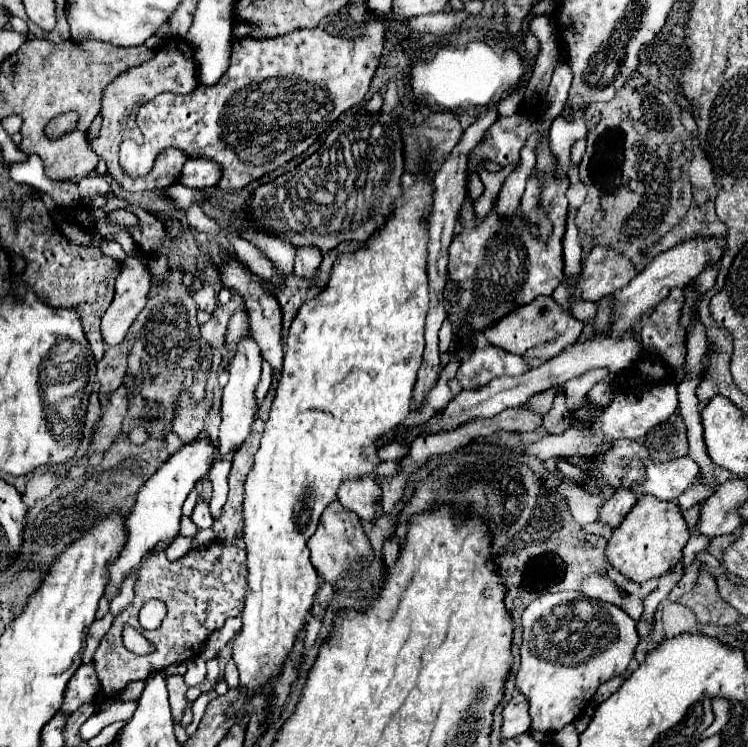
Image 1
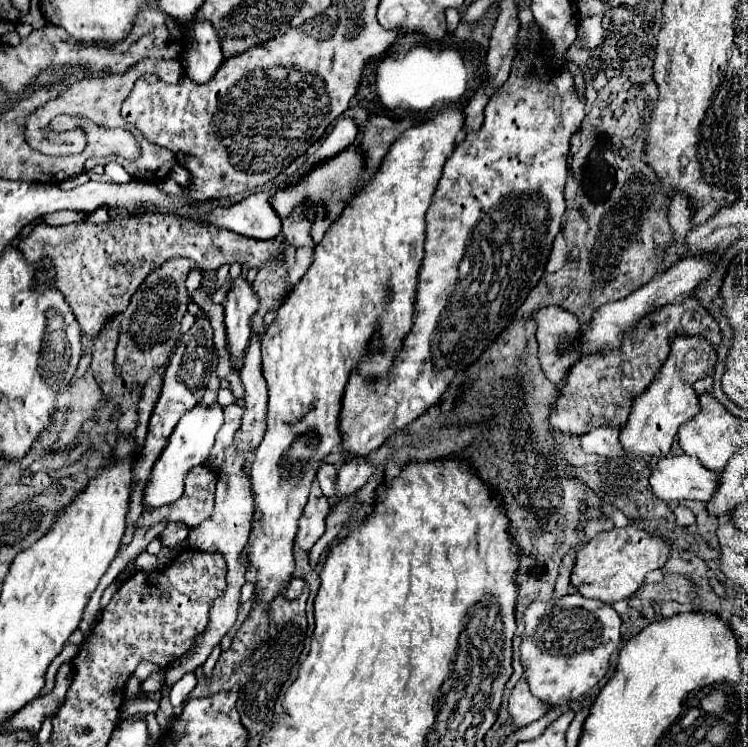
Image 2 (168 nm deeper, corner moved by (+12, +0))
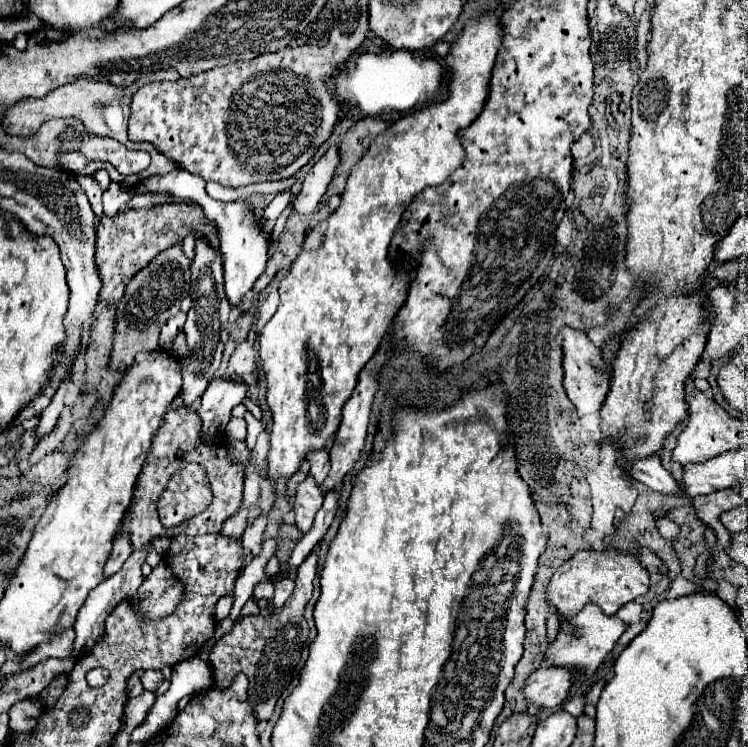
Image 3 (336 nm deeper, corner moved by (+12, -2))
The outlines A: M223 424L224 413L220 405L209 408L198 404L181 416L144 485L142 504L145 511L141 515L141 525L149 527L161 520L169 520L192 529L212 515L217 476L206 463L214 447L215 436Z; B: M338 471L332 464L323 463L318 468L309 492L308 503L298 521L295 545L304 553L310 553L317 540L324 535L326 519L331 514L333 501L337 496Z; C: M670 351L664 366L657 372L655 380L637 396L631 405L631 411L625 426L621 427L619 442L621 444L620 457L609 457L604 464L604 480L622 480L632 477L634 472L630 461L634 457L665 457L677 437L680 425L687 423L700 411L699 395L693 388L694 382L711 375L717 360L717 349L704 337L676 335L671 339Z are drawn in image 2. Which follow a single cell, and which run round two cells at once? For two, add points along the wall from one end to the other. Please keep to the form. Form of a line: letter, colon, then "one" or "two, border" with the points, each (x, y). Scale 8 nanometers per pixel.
A: two, border (205, 464), (196, 465), (184, 477), (183, 492), (174, 501), (159, 507), (145, 509)
B: two, border (317, 479), (316, 482), (320, 490), (333, 500)
C: one

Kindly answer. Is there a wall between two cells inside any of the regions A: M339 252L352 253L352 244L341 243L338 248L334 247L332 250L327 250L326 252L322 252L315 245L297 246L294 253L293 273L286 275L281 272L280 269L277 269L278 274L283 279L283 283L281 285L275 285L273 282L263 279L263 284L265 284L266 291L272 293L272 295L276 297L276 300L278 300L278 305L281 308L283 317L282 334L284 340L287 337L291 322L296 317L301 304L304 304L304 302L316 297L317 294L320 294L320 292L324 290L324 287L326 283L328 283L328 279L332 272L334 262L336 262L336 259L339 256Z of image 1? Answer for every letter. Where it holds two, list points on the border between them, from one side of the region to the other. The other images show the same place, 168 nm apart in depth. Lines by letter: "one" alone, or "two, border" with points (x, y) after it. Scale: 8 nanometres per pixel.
A: two, border (323, 252), (313, 276), (303, 278), (293, 273)

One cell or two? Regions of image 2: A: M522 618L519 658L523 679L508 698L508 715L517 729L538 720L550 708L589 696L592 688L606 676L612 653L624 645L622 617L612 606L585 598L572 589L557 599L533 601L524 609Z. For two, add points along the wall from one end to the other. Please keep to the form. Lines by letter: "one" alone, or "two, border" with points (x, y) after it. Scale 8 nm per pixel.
A: two, border (523, 679), (528, 689), (548, 709)

